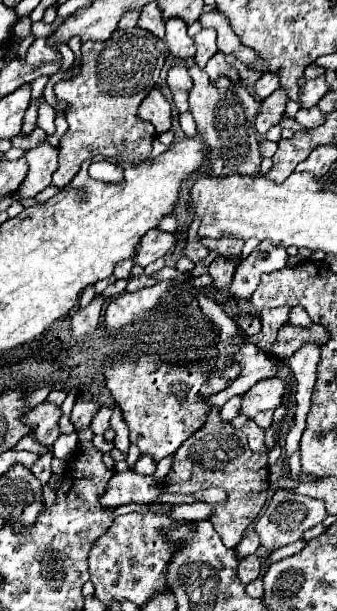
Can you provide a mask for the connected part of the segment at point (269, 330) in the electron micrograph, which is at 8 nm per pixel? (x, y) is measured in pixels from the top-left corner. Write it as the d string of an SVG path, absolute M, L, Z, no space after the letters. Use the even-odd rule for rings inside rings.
M278 306L278 308L264 308L260 312L260 318L262 318L262 338L256 344L260 350L264 350L264 352L272 350L272 344L276 340L278 328L282 328L282 324L288 322L290 310L292 310L290 306Z

